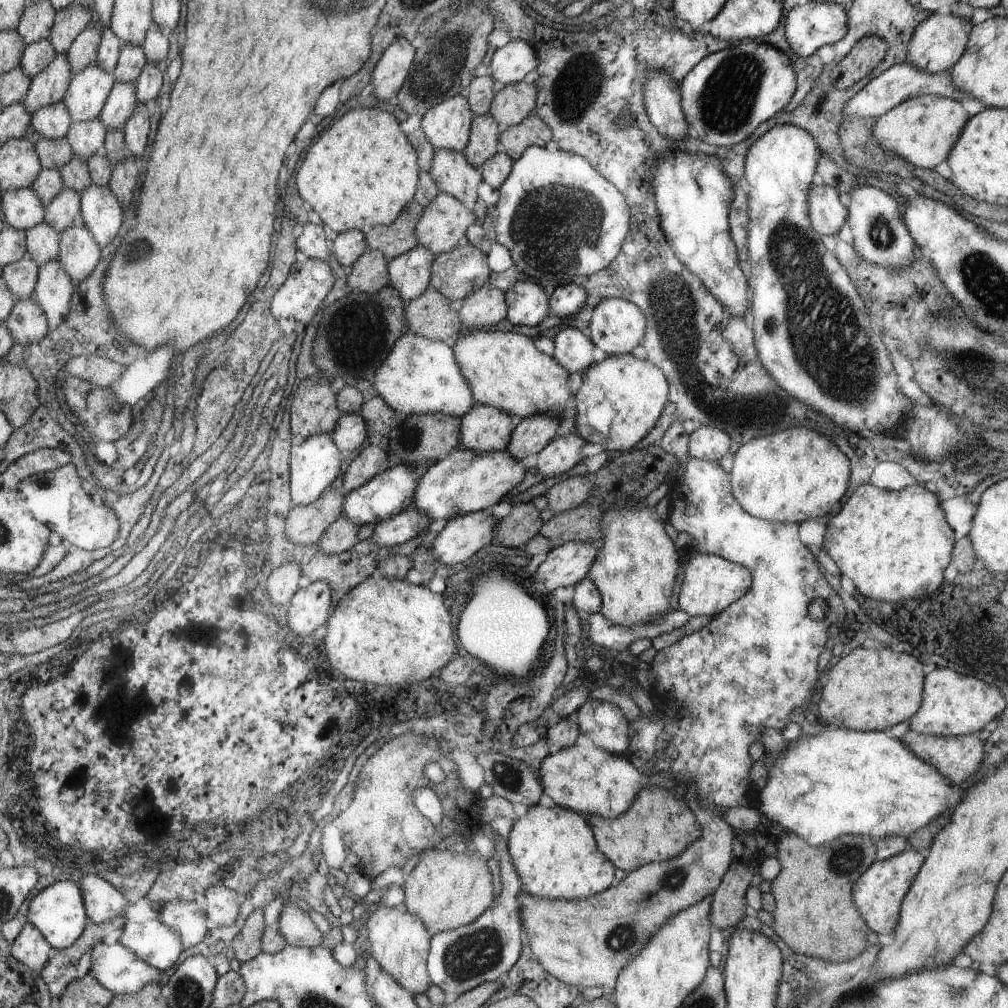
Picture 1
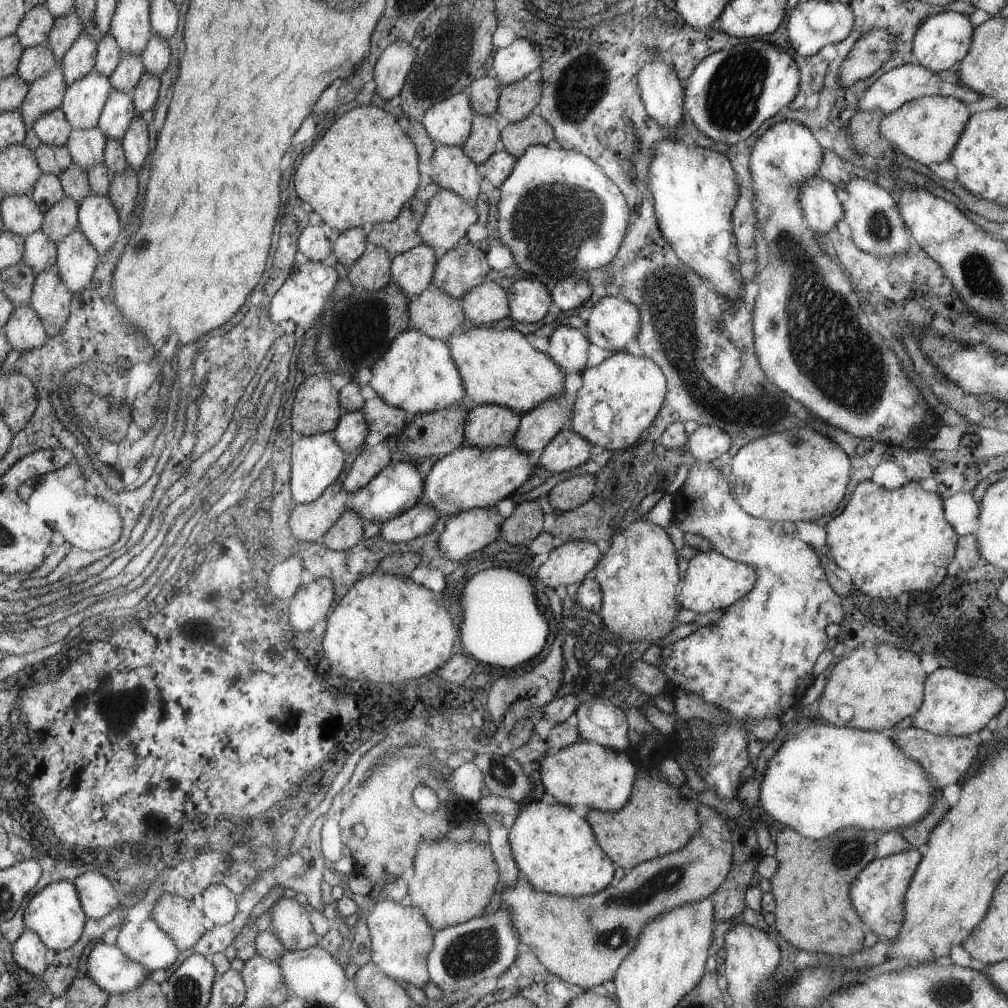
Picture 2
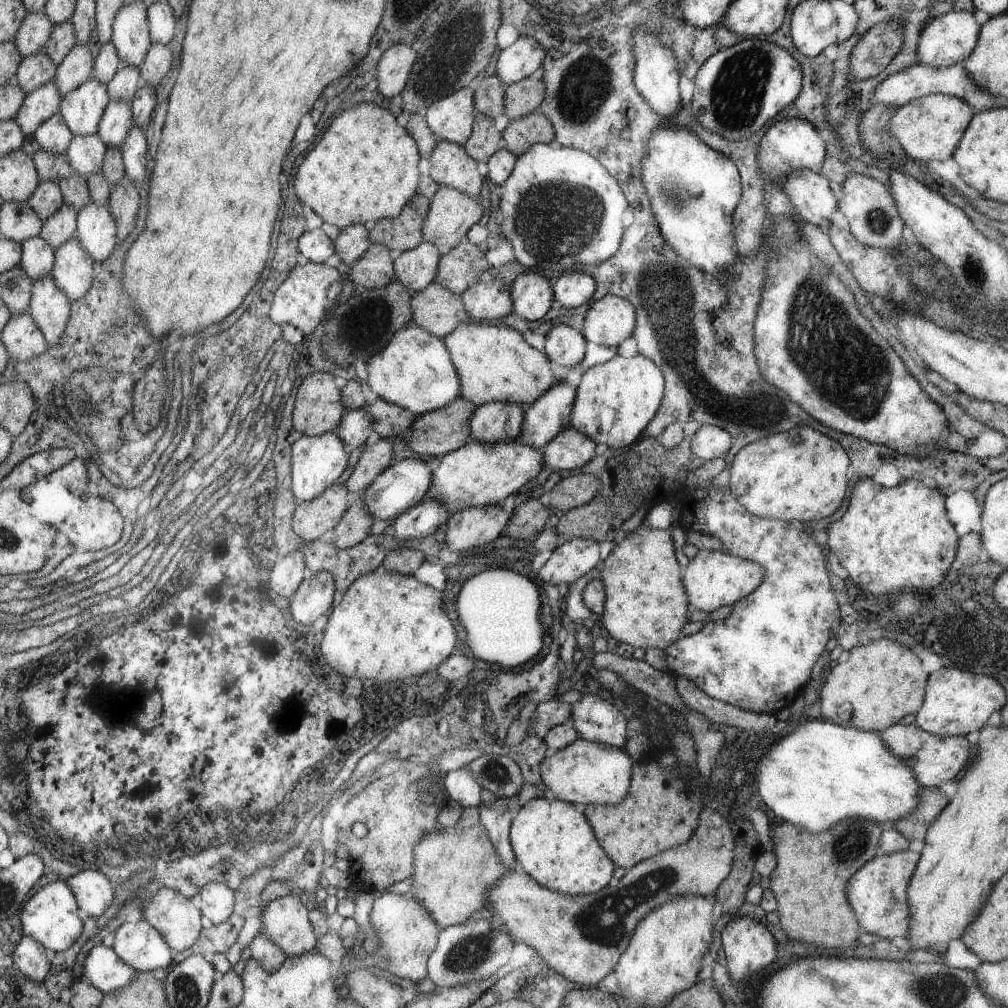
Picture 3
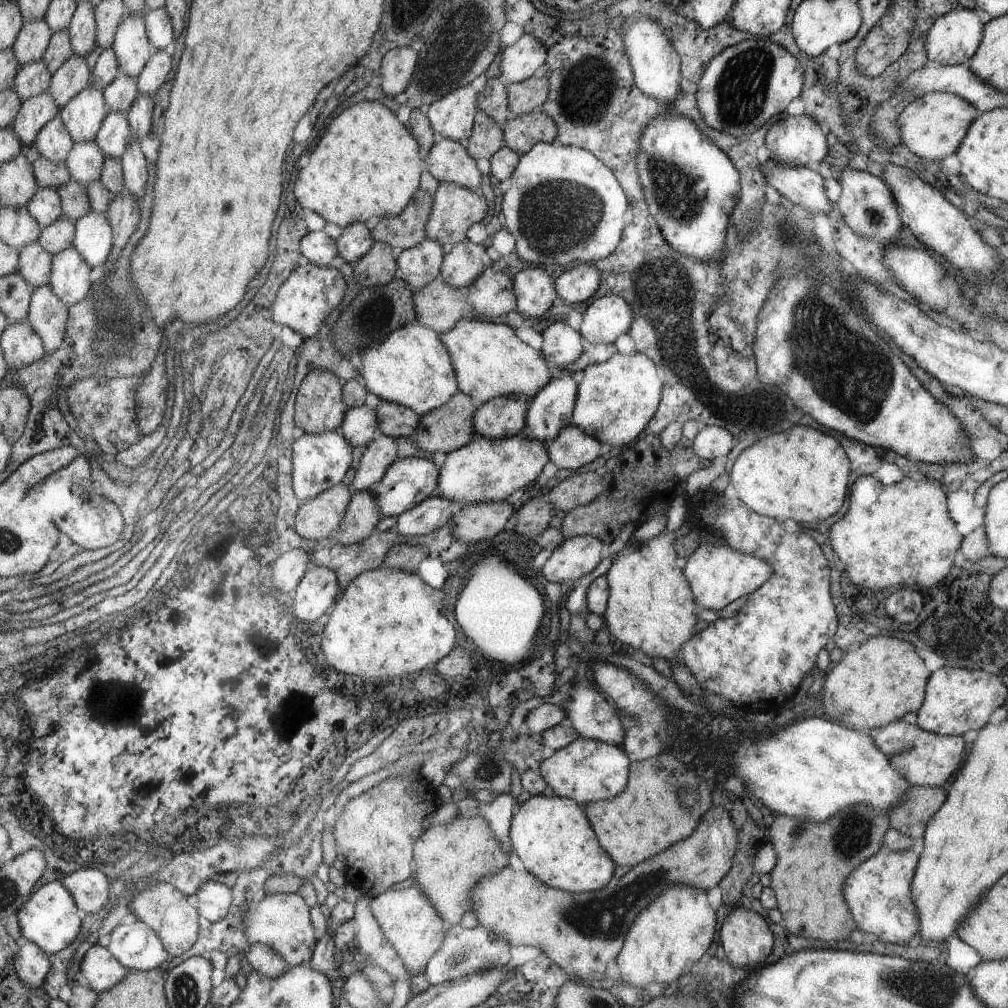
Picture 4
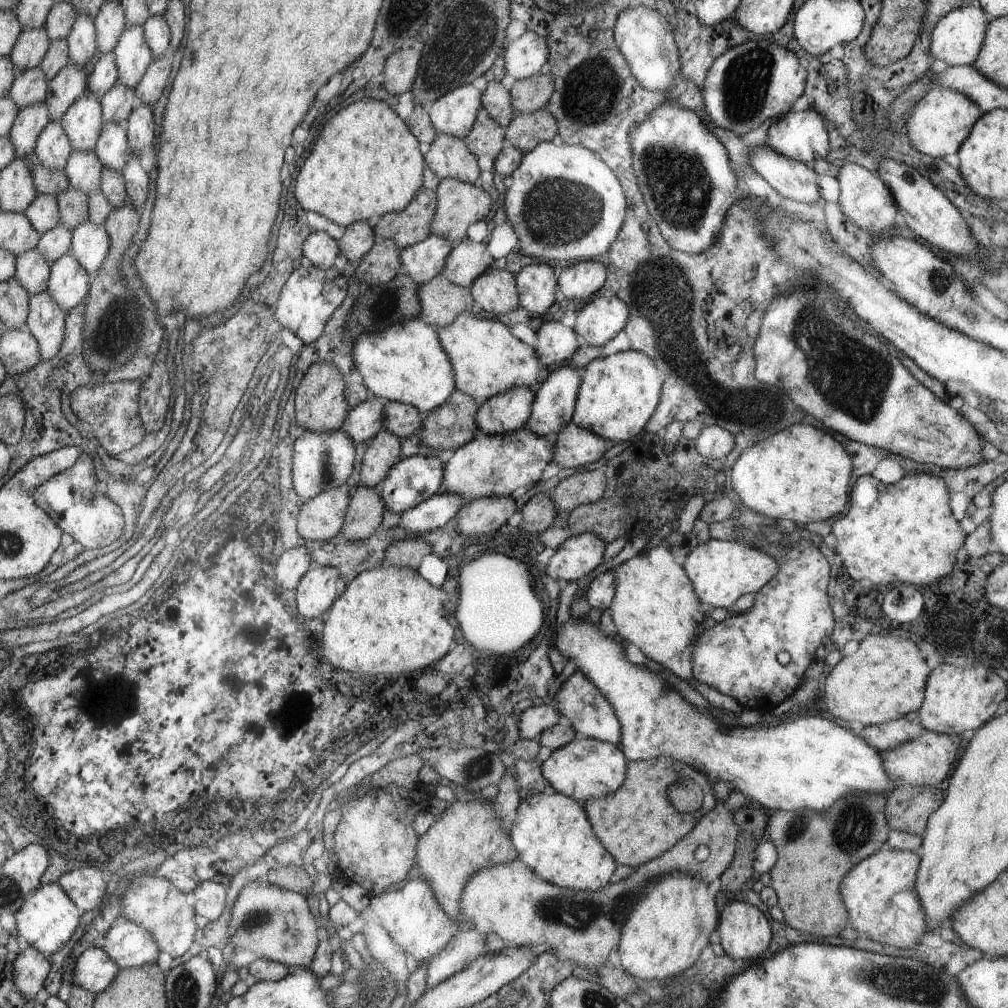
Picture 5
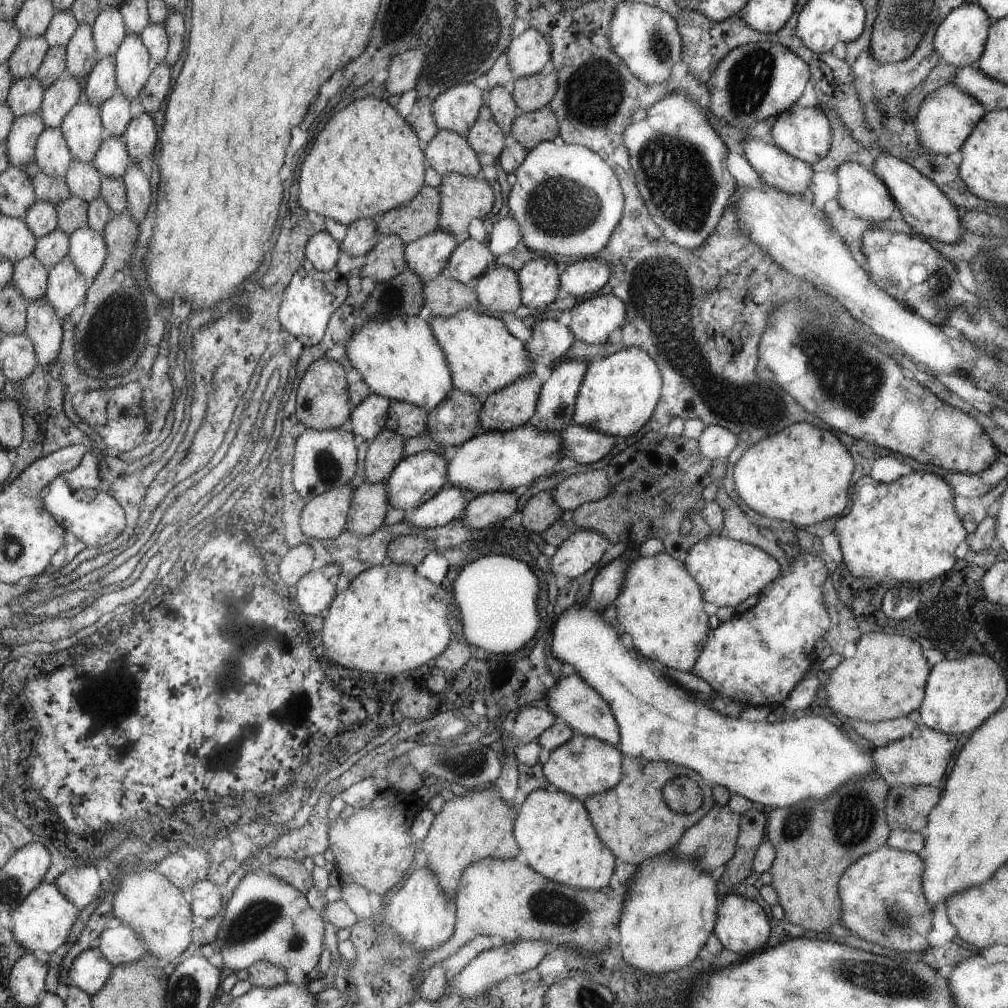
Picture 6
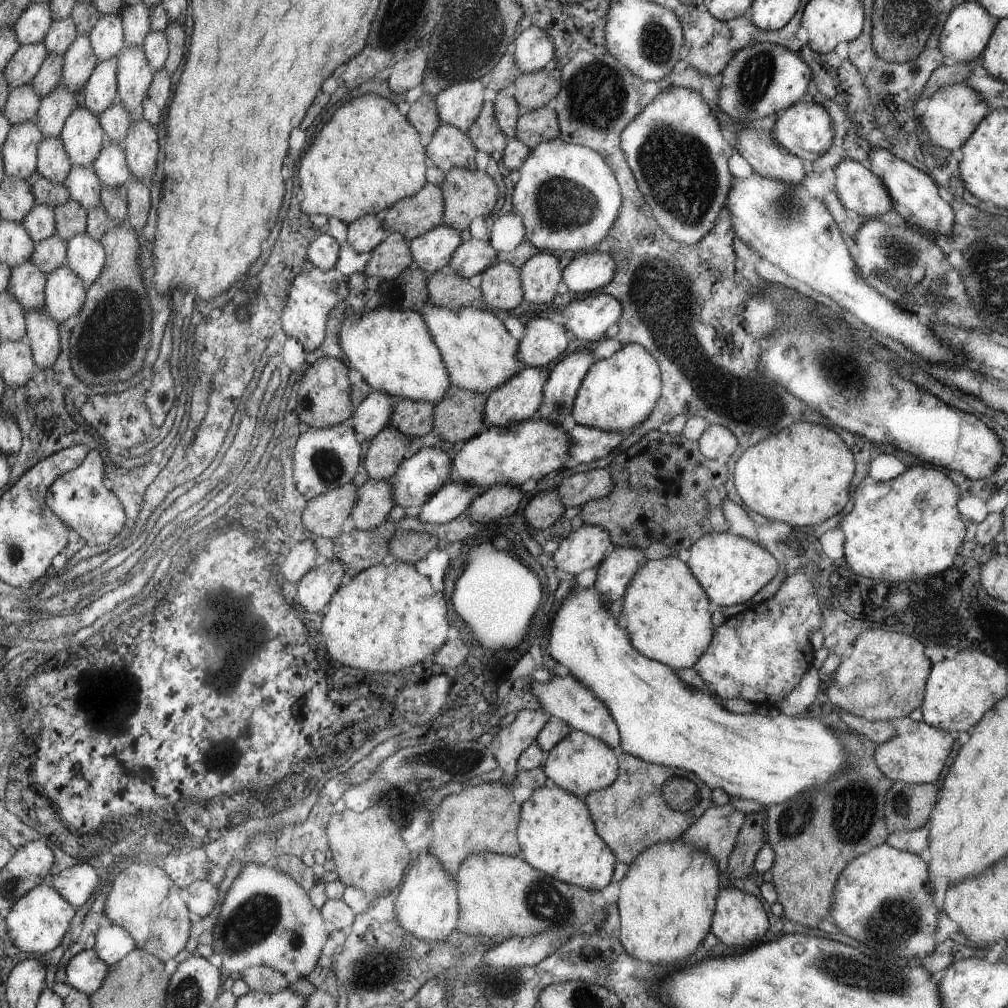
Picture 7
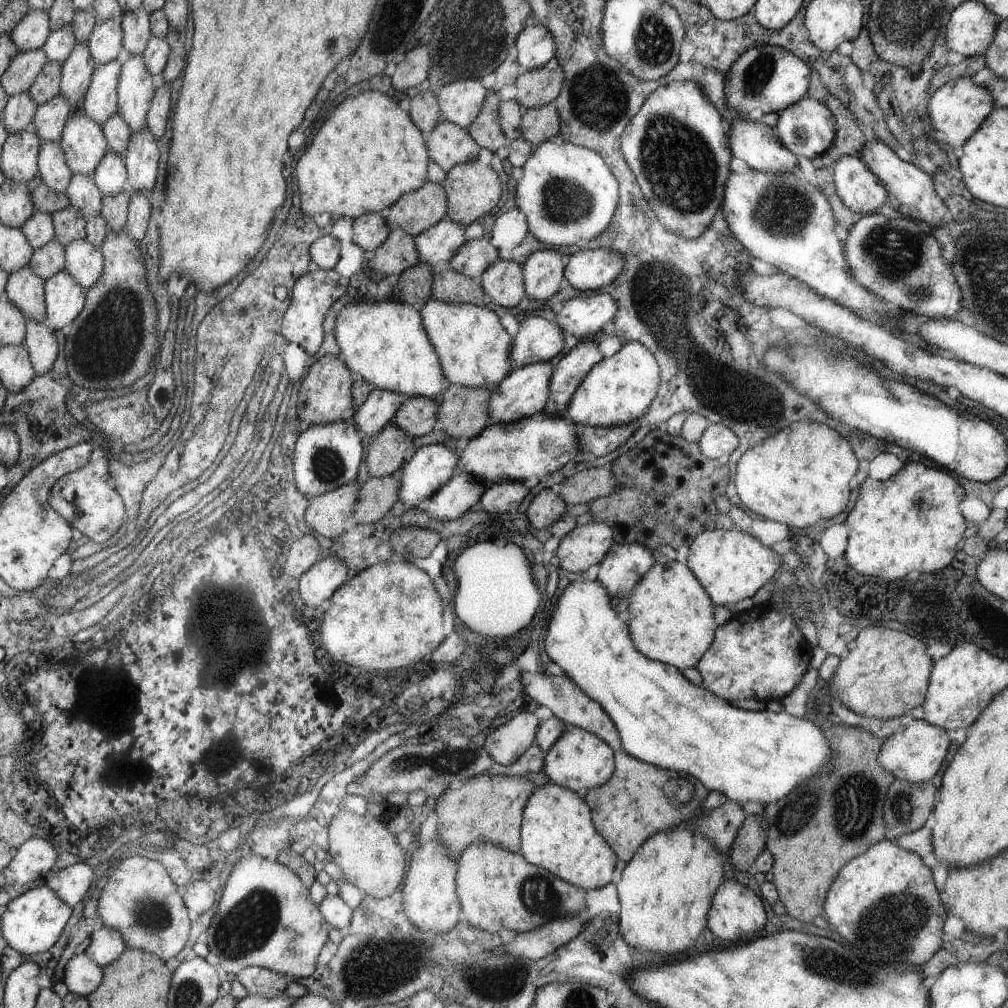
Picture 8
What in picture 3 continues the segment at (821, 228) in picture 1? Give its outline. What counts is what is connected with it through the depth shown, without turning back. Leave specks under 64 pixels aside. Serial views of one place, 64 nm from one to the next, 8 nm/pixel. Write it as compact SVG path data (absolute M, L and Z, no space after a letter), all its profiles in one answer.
M798 170L782 182L782 190L790 196L801 222L814 225L832 222L832 214L839 209L839 201L832 194L829 180L813 170Z

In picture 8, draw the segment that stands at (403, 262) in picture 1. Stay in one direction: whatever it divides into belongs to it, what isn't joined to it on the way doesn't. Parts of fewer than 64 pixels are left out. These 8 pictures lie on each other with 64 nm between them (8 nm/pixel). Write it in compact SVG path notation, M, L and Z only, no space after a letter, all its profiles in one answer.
M448 216L424 233L417 234L416 245L422 261L434 266L437 262L451 262L466 242L466 226Z

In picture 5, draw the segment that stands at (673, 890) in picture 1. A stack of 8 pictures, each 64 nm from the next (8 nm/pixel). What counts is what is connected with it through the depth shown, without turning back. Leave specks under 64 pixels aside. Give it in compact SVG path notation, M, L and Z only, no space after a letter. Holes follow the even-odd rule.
M718 802L714 809L708 814L705 815L697 823L697 827L693 829L689 834L686 834L686 837L682 838L681 841L677 843L671 850L666 850L665 854L662 854L659 858L654 858L653 861L648 862L646 865L640 866L638 869L631 870L630 873L624 878L624 880L620 880L620 882L616 882L615 884L609 884L605 887L605 889L601 889L598 891L576 891L570 890L568 888L562 888L560 886L556 886L553 883L545 882L544 879L541 878L536 872L530 870L528 866L525 866L523 863L518 861L513 861L508 864L502 864L498 866L490 866L488 870L478 870L478 874L474 874L472 878L470 878L470 882L465 886L465 892L462 897L461 904L461 917L456 921L456 929L465 930L472 928L473 930L478 930L478 932L485 932L485 934L497 934L506 945L514 948L518 947L527 947L527 946L536 946L536 944L549 944L550 952L554 952L558 956L558 959L561 959L562 962L570 962L571 965L578 966L579 969L589 969L591 972L598 972L602 968L608 966L608 958L612 949L619 948L621 945L621 936L623 931L625 930L626 922L629 921L630 914L633 913L634 906L641 901L641 898L645 897L646 889L649 888L649 885L653 882L656 882L661 878L668 878L670 874L688 874L690 876L694 876L694 878L700 878L704 880L704 882L710 882L710 884L716 880L717 877L721 878L722 874L729 869L729 866L733 864L734 854L736 850L736 845L739 844L739 833L738 826L734 820L734 816L732 812ZM699 846L707 846L708 850L710 850L710 856L708 856L708 860L704 860L704 862L698 862L694 857L695 851Z

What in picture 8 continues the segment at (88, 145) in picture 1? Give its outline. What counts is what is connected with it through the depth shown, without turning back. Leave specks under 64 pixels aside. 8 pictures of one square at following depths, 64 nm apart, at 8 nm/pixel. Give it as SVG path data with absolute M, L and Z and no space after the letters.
M73 174L73 181L70 182L65 194L70 204L82 212L86 221L101 212L104 196L93 176Z

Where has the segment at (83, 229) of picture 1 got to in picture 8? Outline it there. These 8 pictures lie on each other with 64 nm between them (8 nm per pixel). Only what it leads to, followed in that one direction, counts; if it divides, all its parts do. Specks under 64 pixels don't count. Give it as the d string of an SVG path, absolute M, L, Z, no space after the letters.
M66 270L48 278L44 290L45 324L59 333L81 315L88 290Z

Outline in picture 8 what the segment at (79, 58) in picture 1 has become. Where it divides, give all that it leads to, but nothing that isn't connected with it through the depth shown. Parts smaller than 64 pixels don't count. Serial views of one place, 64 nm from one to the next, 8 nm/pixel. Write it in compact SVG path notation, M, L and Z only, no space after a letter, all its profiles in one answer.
M60 93L49 102L41 104L31 125L41 142L59 142L68 117L74 112L73 107Z

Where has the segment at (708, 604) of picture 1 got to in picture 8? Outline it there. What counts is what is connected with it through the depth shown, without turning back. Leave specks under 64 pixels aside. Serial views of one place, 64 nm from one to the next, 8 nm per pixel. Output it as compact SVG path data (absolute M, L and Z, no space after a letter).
M716 528L700 534L692 542L686 564L697 575L715 604L732 608L744 599L751 599L766 582L775 578L774 574L777 574L782 561L774 549L762 546L750 533L738 528Z

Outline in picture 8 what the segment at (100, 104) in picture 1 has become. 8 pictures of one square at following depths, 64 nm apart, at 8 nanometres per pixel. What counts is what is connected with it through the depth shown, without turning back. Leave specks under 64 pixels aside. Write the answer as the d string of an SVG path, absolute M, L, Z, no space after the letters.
M77 109L71 115L72 119L66 122L59 141L61 146L65 148L66 164L73 174L93 176L97 167L101 164L101 160L110 152L108 142L106 142L100 123L94 122L85 111Z

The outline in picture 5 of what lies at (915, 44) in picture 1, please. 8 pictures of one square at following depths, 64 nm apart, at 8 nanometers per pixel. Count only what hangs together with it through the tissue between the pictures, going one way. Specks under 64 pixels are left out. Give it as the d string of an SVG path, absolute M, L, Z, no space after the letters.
M975 2L952 10L937 23L937 26L934 26L932 35L934 60L947 66L973 66L980 53L980 48L984 44L987 27L986 14Z

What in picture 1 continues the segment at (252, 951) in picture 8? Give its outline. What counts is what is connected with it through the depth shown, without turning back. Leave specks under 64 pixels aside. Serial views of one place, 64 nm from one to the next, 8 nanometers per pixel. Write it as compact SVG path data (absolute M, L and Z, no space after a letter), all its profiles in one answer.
M285 901L280 920L275 926L286 938L289 946L316 948L322 944L325 936L320 932L314 920L298 908L298 902Z

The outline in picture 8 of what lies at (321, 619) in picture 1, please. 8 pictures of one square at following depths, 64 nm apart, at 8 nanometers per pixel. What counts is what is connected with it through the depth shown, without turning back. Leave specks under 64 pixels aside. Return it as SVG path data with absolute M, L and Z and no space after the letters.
M325 556L313 564L298 582L300 598L308 606L320 606L344 585L346 578L346 563L335 556Z

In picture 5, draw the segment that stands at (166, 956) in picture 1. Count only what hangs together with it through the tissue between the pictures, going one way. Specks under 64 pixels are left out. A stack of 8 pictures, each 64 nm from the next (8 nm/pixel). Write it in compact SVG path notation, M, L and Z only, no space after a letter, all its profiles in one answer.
M134 922L110 928L106 932L106 944L102 949L120 969L157 964L160 954L154 934L150 934L144 926Z

